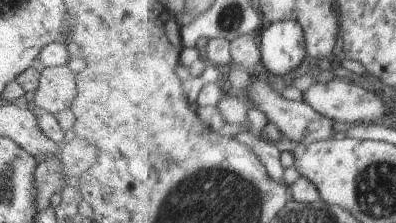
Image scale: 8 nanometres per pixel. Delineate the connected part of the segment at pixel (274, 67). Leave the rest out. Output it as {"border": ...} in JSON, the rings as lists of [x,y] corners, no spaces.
{"border":[[[294,19],[274,22],[259,34],[263,66],[285,79],[307,56],[305,31]]]}

